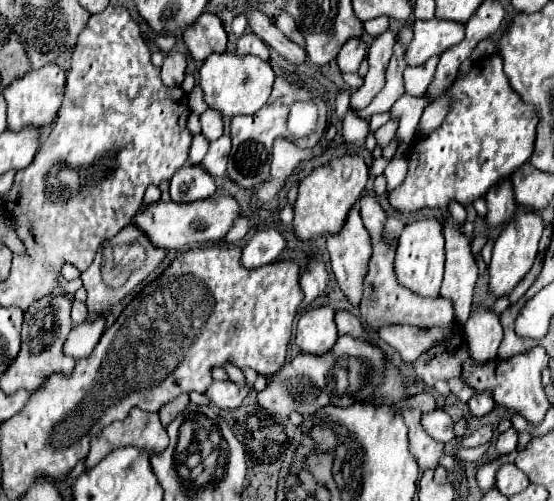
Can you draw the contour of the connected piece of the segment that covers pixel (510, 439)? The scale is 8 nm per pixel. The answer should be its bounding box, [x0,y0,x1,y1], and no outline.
[497,427,519,455]

